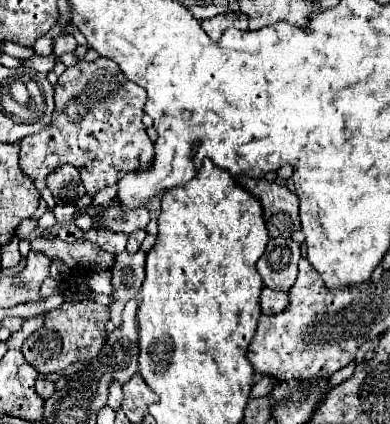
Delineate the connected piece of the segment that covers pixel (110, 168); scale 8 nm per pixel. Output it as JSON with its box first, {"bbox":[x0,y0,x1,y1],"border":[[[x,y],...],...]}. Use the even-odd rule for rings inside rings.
{"bbox":[20,57,154,195],"border":[[[98,57],[94,63],[78,61],[76,65],[68,67],[54,85],[54,99],[56,103],[66,103],[66,111],[56,109],[52,115],[52,121],[48,127],[44,127],[36,135],[24,137],[20,147],[20,169],[32,177],[34,181],[44,181],[58,165],[70,163],[80,171],[82,183],[86,187],[88,195],[96,195],[104,187],[116,185],[116,181],[134,169],[138,169],[144,163],[150,163],[154,157],[154,145],[146,135],[146,129],[142,125],[144,115],[144,103],[146,93],[142,87],[134,85],[126,79],[126,75],[120,71],[120,67],[112,59]]]}

